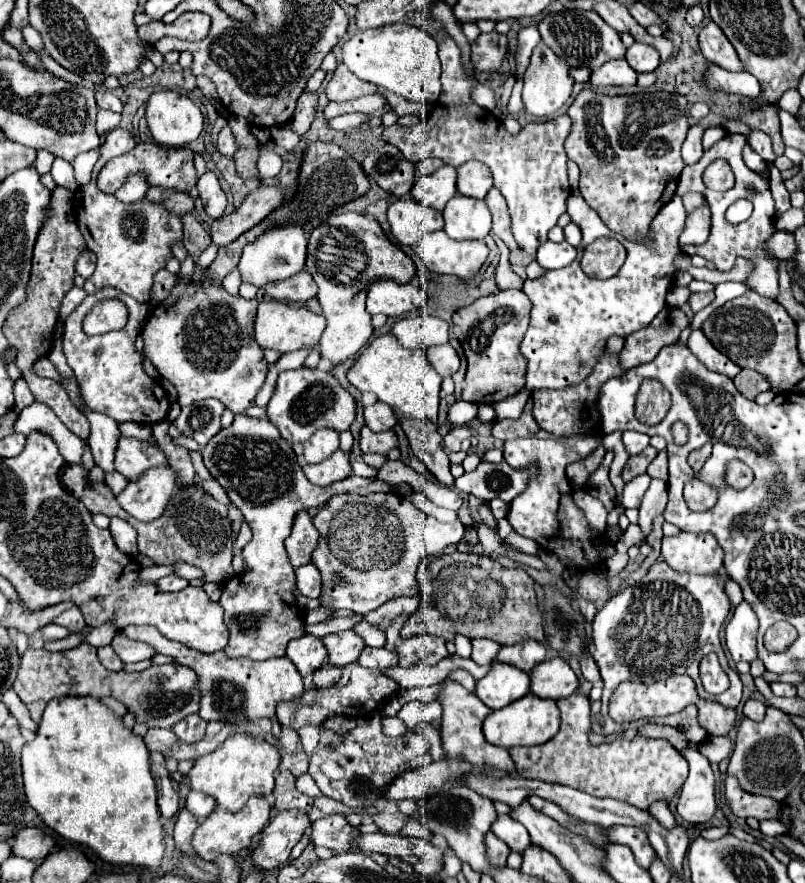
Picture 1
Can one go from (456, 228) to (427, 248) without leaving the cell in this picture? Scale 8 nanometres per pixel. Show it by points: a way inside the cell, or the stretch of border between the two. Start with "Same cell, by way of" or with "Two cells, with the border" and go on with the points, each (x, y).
Two cells, with the border (443, 230), (452, 239), (458, 241), (484, 240)

